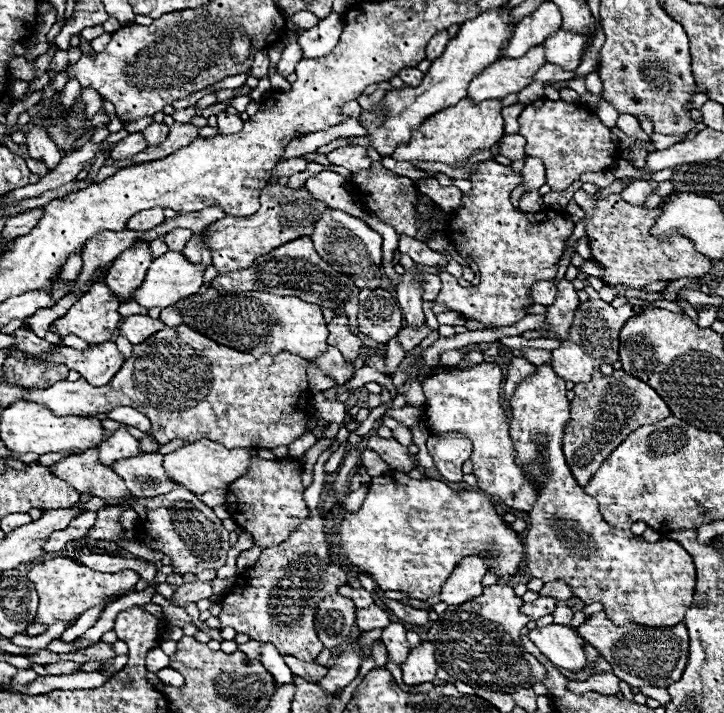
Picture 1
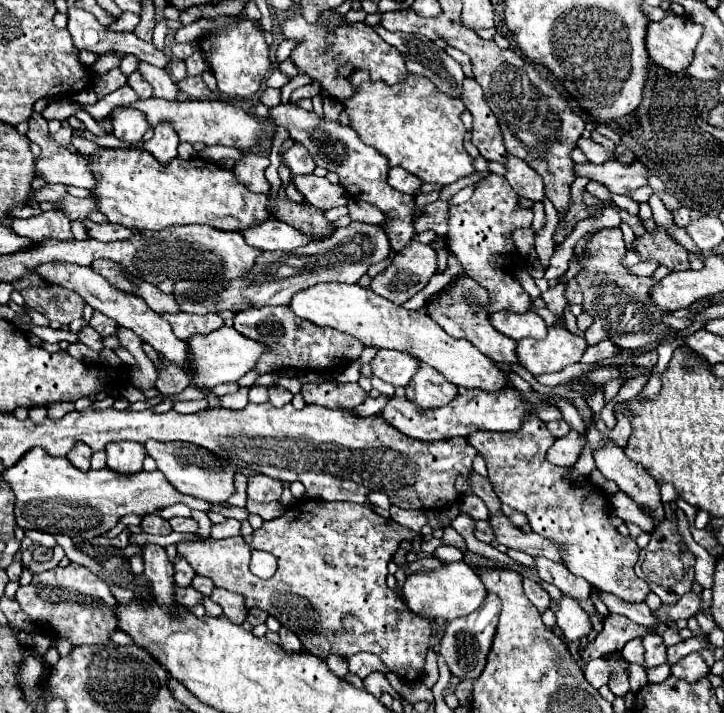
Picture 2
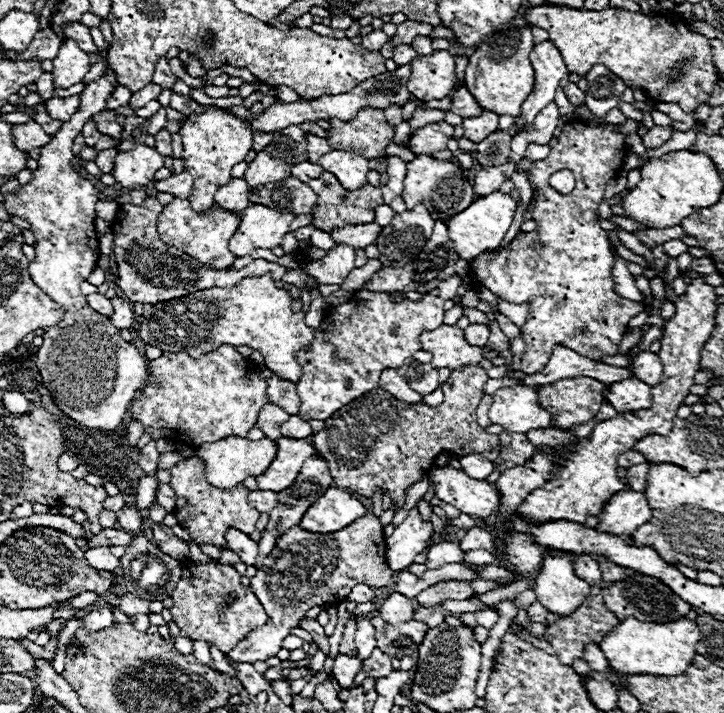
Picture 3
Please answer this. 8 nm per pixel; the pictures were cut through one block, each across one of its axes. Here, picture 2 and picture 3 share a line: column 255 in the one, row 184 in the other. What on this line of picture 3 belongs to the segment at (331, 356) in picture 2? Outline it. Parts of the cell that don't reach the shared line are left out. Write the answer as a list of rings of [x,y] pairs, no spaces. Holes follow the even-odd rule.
[[[322,172],[322,176],[310,180],[308,184],[318,194],[318,200],[316,200],[316,206],[314,206],[314,212],[312,212],[314,214],[312,224],[318,230],[324,230],[324,232],[340,228],[342,224],[368,224],[368,222],[374,222],[374,208],[382,204],[380,188],[374,188],[374,186],[366,184],[366,188],[358,188],[358,192],[346,192],[346,188],[342,188],[338,178],[334,178],[330,172]]]

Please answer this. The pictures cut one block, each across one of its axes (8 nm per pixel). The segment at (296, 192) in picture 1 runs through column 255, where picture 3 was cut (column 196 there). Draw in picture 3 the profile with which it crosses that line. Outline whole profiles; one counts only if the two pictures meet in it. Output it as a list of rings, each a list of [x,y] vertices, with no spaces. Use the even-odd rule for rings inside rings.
[[[174,198],[170,204],[164,206],[162,214],[158,216],[156,230],[158,230],[158,236],[162,238],[162,242],[166,246],[174,246],[174,248],[186,252],[190,258],[198,260],[200,266],[214,268],[214,270],[224,270],[224,268],[230,268],[232,262],[236,260],[232,256],[232,252],[228,250],[228,240],[236,232],[238,224],[240,224],[240,216],[234,216],[226,210],[220,210],[218,206],[212,206],[210,212],[196,214],[190,208],[188,200]]]

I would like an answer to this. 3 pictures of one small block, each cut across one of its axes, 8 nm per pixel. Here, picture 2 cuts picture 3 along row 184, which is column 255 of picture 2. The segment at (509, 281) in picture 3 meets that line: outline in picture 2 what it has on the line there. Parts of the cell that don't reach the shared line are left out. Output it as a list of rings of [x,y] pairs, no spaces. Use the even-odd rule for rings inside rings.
[[[296,502],[286,510],[284,516],[264,522],[260,530],[254,532],[254,544],[244,542],[242,536],[222,538],[222,540],[204,540],[204,542],[180,542],[178,554],[184,556],[196,574],[206,576],[218,588],[238,592],[246,598],[248,608],[262,608],[270,616],[300,638],[304,652],[318,658],[336,654],[348,658],[358,652],[372,652],[382,658],[390,672],[398,674],[404,680],[418,680],[424,672],[428,638],[432,634],[430,624],[420,616],[412,614],[404,600],[386,586],[388,564],[398,550],[400,542],[416,540],[416,532],[378,516],[374,510],[354,502]],[[250,550],[272,550],[278,560],[278,572],[270,580],[262,580],[250,572]]]

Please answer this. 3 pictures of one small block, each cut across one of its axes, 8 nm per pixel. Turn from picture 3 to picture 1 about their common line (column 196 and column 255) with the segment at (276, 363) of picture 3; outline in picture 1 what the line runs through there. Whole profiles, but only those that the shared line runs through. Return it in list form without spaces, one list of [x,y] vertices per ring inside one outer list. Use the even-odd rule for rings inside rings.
[[[208,288],[204,294],[192,294],[188,300],[180,300],[180,304],[174,304],[172,308],[182,314],[182,324],[190,324],[192,330],[216,340],[218,344],[252,356],[292,352],[312,362],[328,350],[328,330],[320,306],[304,302],[296,296],[276,296],[270,292],[228,294]]]

